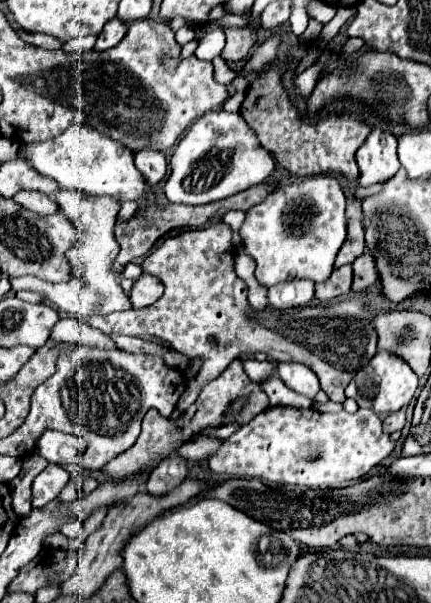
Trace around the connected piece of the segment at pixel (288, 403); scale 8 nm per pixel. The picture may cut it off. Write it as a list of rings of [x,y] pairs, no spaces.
[[[269,377],[265,383],[263,383],[263,391],[267,393],[269,397],[269,405],[283,405],[283,407],[301,407],[301,409],[307,409],[311,407],[311,401],[305,399],[303,395],[291,391],[289,387],[285,387],[285,383],[281,383],[279,377]]]

